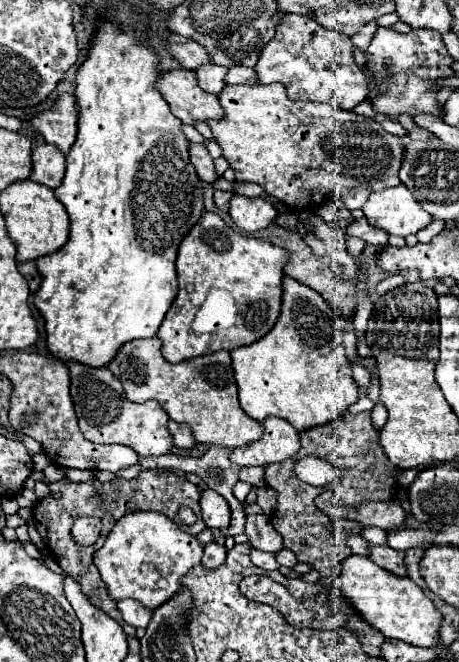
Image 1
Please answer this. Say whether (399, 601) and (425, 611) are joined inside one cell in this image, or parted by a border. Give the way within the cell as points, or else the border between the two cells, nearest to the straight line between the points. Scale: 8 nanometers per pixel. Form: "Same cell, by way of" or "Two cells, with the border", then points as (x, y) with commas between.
Same cell, by way of (412, 607)

